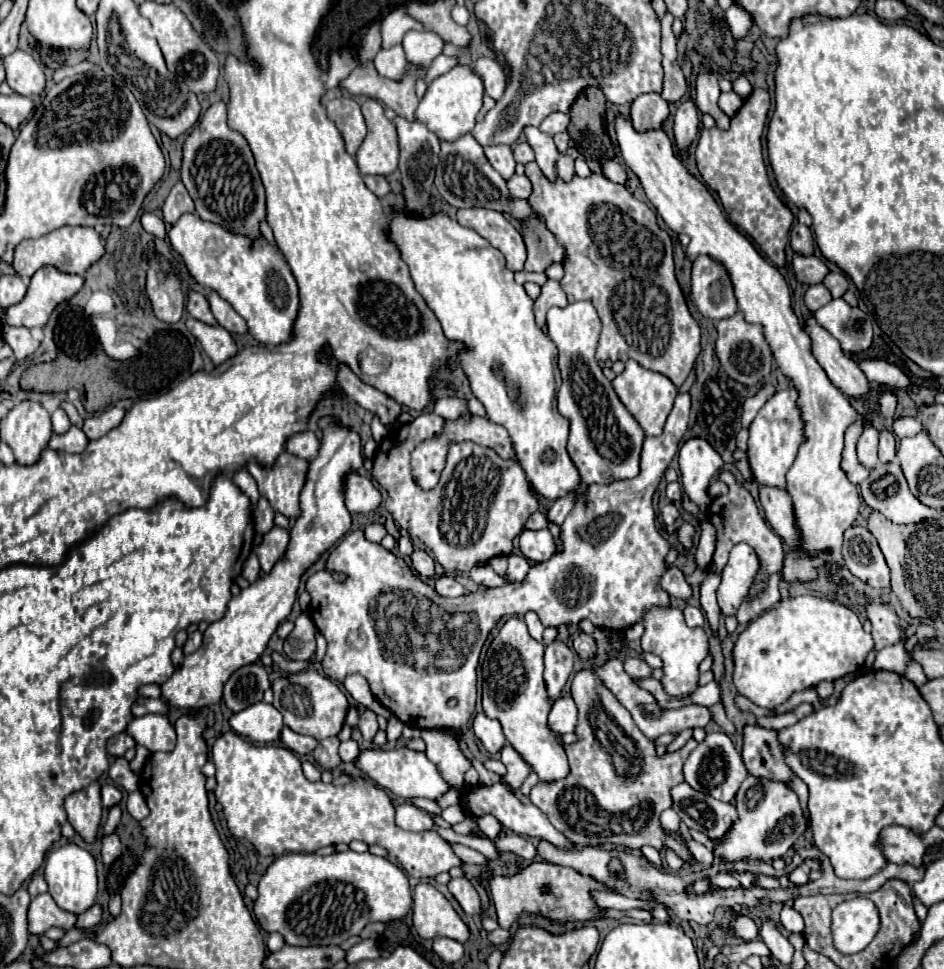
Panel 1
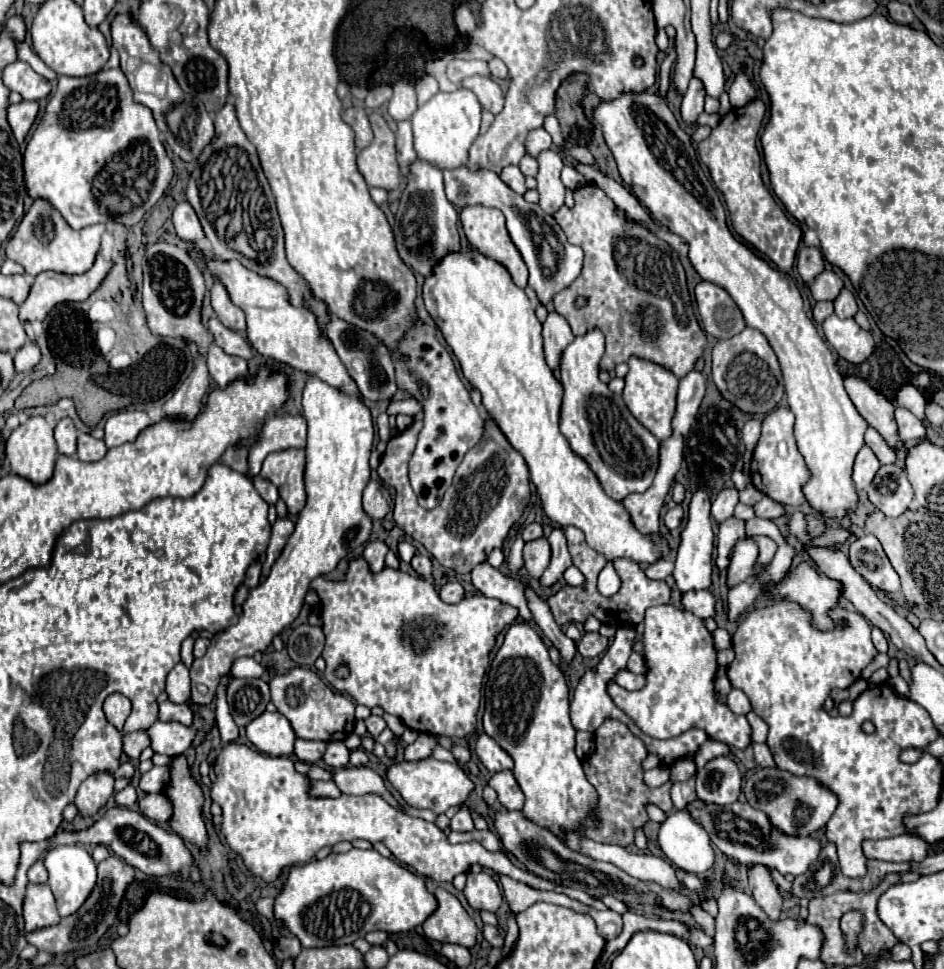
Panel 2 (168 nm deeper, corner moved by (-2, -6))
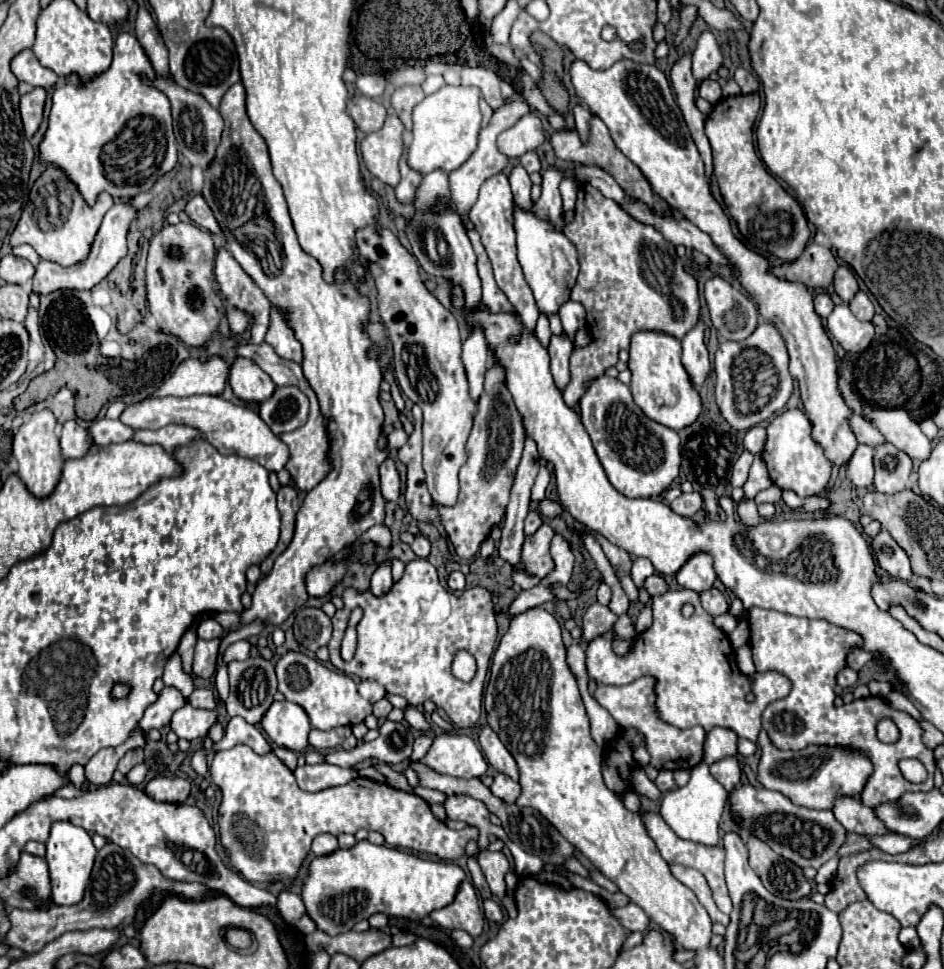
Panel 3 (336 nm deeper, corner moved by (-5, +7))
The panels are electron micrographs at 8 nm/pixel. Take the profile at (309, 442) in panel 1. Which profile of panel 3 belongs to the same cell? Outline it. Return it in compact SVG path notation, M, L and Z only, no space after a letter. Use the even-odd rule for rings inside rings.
M281 386L259 408L263 422L275 432L291 432L307 422L309 398L297 386Z

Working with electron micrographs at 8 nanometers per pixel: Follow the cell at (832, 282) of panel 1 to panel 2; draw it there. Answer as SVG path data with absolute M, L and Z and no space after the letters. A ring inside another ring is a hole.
M844 287L840 295L834 299L834 313L838 317L854 317L856 311L858 311L858 305L856 305L854 295Z

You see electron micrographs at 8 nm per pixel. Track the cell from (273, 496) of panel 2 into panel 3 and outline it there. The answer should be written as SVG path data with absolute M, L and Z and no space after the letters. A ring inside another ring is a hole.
M187 396L187 398L149 398L139 404L127 406L121 420L133 430L159 430L167 424L185 424L197 428L203 438L215 446L221 454L239 454L257 460L269 472L279 472L289 460L287 444L271 432L271 428L261 420L261 416L249 406L237 406L223 400L221 396Z

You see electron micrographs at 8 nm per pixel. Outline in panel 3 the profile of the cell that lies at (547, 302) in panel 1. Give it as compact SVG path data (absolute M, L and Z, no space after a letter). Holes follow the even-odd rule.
M565 334L551 338L551 346L549 346L551 374L553 374L555 386L559 390L563 390L569 384L569 380L571 380L571 374L569 374L571 352L573 352L573 344L571 344L571 340Z

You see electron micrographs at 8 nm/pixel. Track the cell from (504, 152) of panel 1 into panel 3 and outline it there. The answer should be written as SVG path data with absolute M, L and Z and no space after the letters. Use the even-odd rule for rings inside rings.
M519 164L513 168L513 172L509 174L509 182L511 182L511 190L513 190L513 196L515 196L515 204L529 212L531 206L533 206L533 200L531 200L531 180L529 180L529 174L525 172L525 168Z

